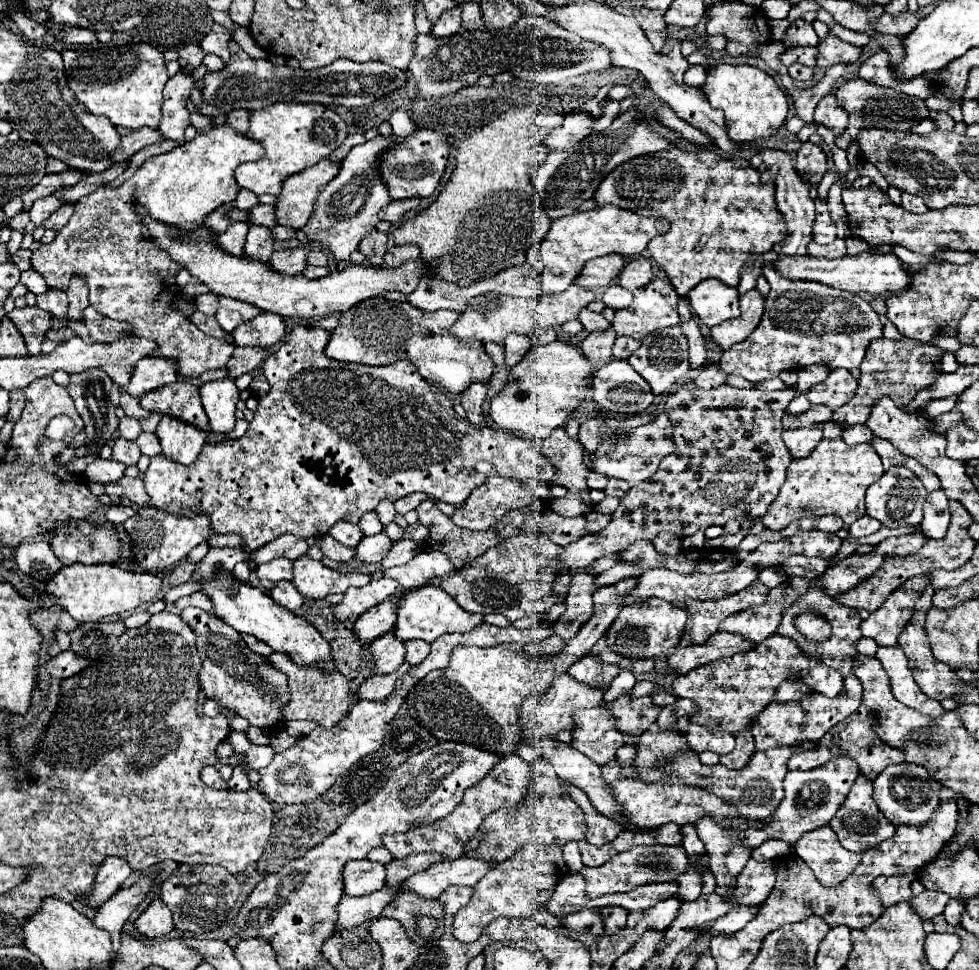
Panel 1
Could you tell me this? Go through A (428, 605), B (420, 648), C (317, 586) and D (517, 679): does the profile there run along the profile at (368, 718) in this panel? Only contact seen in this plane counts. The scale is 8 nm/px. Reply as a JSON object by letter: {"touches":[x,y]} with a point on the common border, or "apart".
{"A":{"touches":[456,632]},"B":{"touches":[425,658]},"C":"apart","D":{"touches":[450,655]}}

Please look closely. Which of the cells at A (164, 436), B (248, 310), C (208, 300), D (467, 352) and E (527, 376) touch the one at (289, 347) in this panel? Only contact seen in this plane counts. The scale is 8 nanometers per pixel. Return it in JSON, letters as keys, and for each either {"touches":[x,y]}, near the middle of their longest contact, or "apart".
{"A":{"touches":[182,462]},"B":"apart","C":"apart","D":{"touches":[381,365]},"E":{"touches":[509,431]}}

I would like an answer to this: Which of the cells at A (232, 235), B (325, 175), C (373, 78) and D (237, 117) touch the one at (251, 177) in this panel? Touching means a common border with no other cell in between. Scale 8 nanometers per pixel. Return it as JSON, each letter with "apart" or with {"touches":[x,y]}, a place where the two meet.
{"A":"apart","B":{"touches":[299,172]},"C":{"touches":[296,102]},"D":{"touches":[249,122]}}

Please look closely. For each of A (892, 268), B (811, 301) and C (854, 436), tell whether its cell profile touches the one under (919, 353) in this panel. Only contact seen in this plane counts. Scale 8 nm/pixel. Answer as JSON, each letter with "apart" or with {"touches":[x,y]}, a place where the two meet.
{"A":"apart","B":{"touches":[866,349]},"C":{"touches":[854,424]}}

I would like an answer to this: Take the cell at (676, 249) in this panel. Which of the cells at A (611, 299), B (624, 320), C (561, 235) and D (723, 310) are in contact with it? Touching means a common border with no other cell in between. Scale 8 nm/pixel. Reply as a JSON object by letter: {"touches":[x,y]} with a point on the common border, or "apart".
{"A":"apart","B":{"touches":[674,288]},"C":{"touches":[643,215]},"D":{"touches":[714,278]}}

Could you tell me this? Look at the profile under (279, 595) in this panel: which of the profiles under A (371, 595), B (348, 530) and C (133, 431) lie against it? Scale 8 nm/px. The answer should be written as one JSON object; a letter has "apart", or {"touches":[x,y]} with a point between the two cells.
{"A":"apart","B":"apart","C":"apart"}

